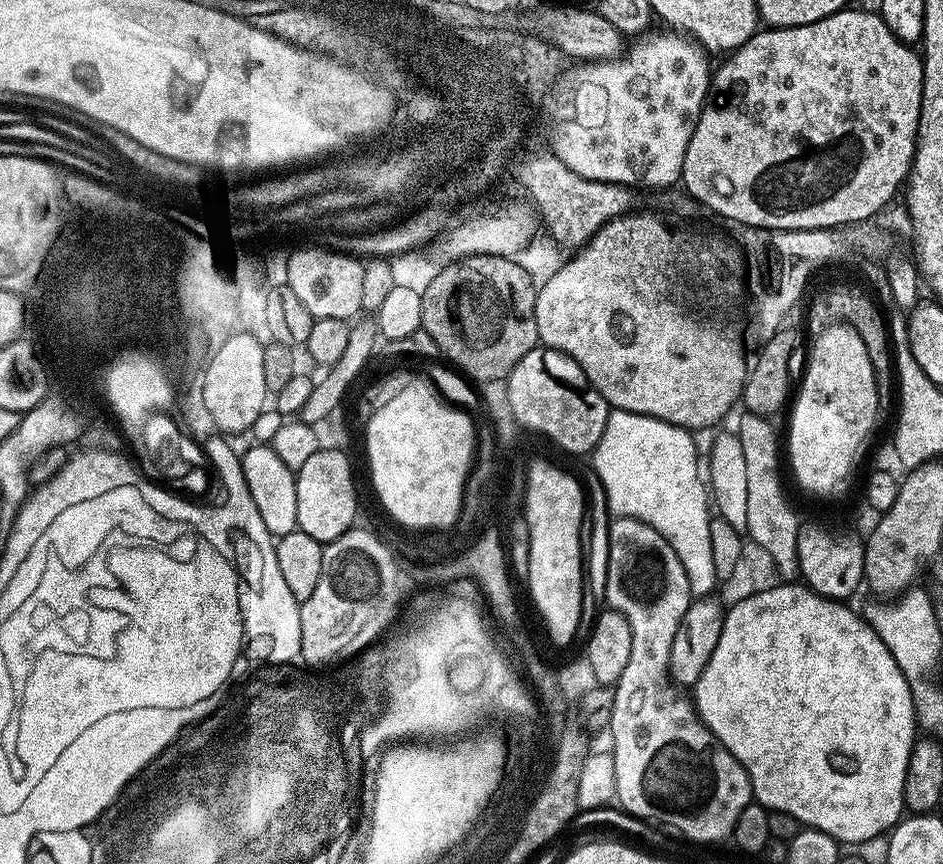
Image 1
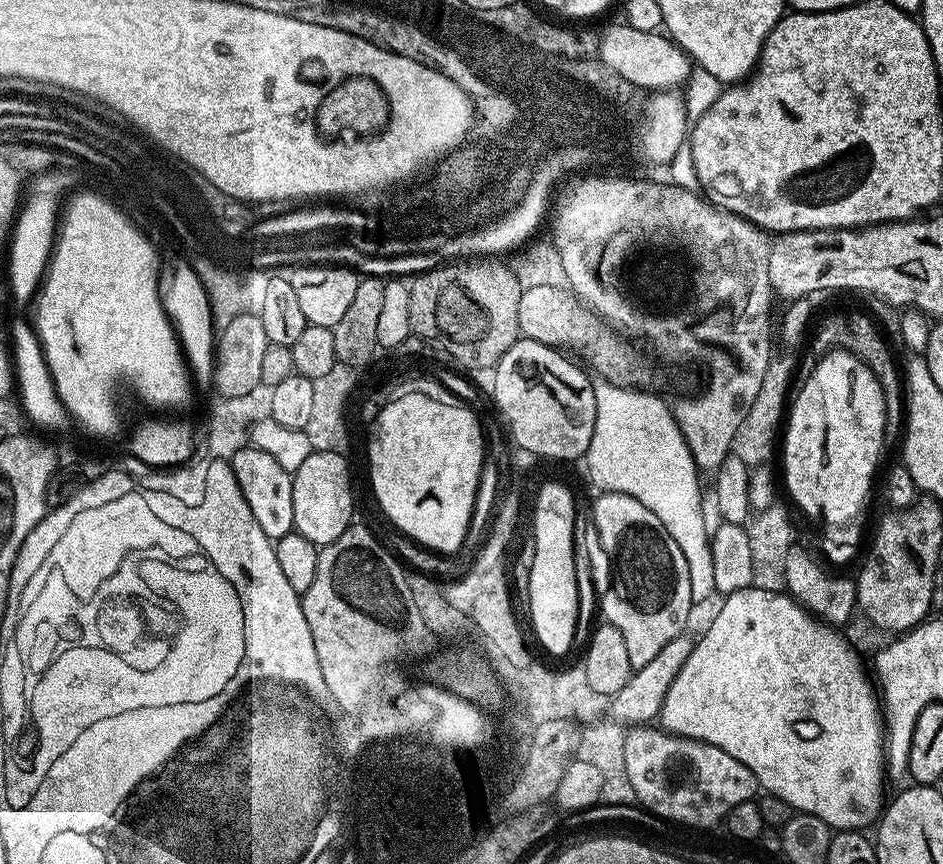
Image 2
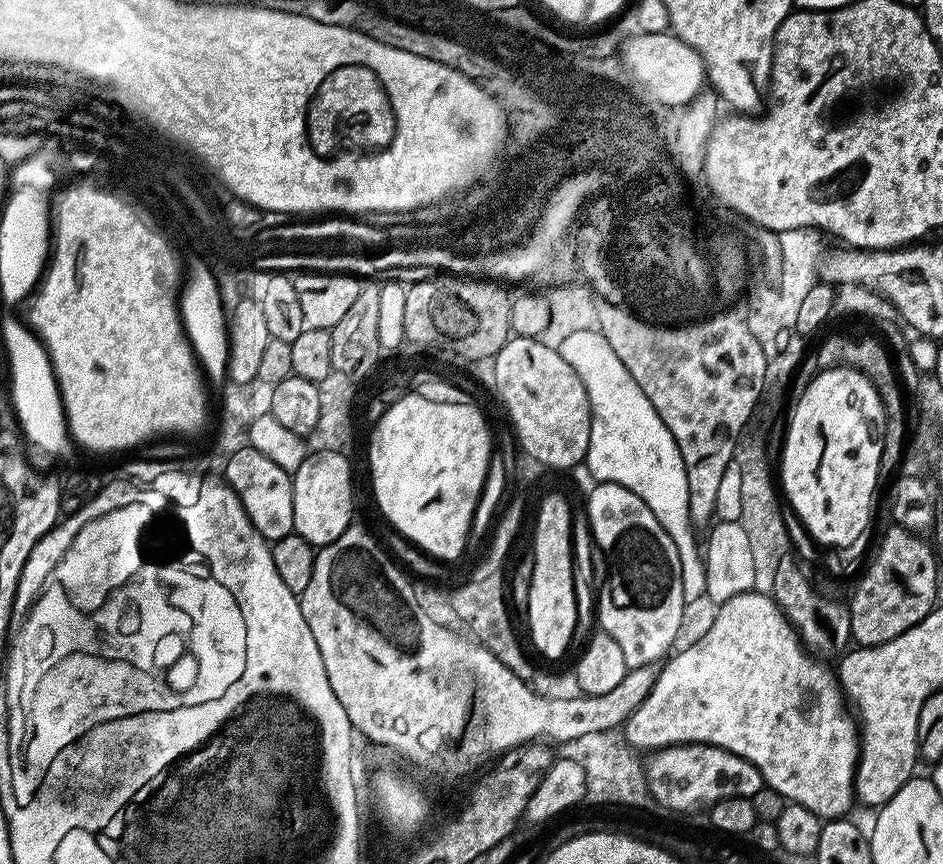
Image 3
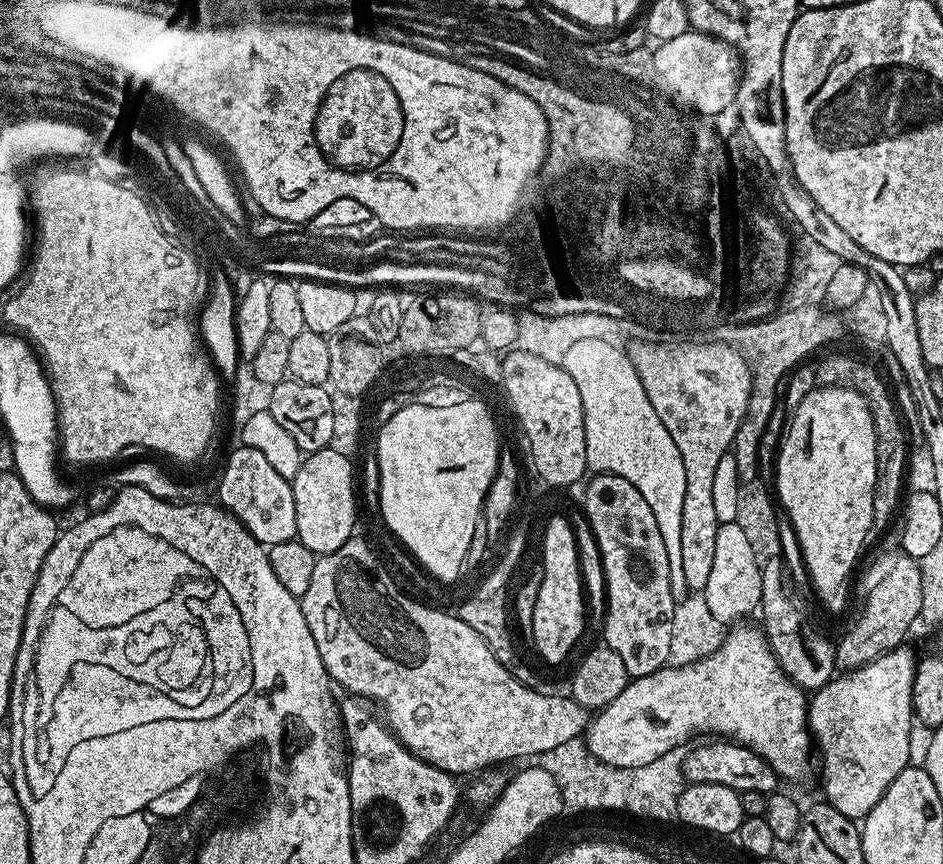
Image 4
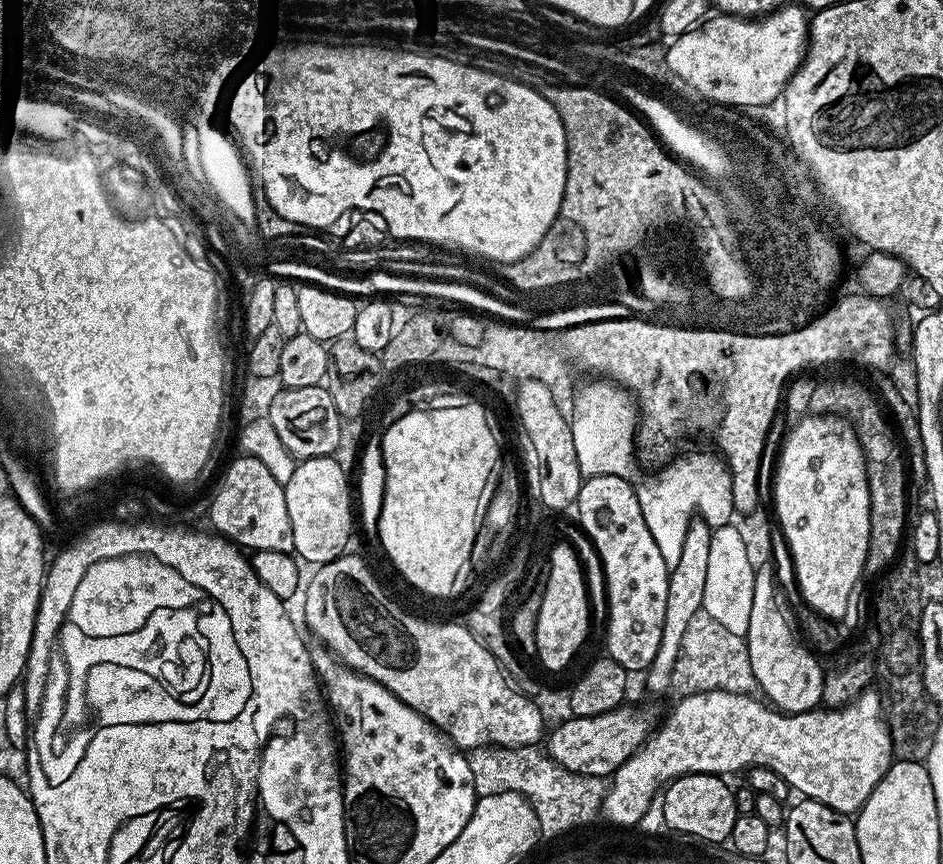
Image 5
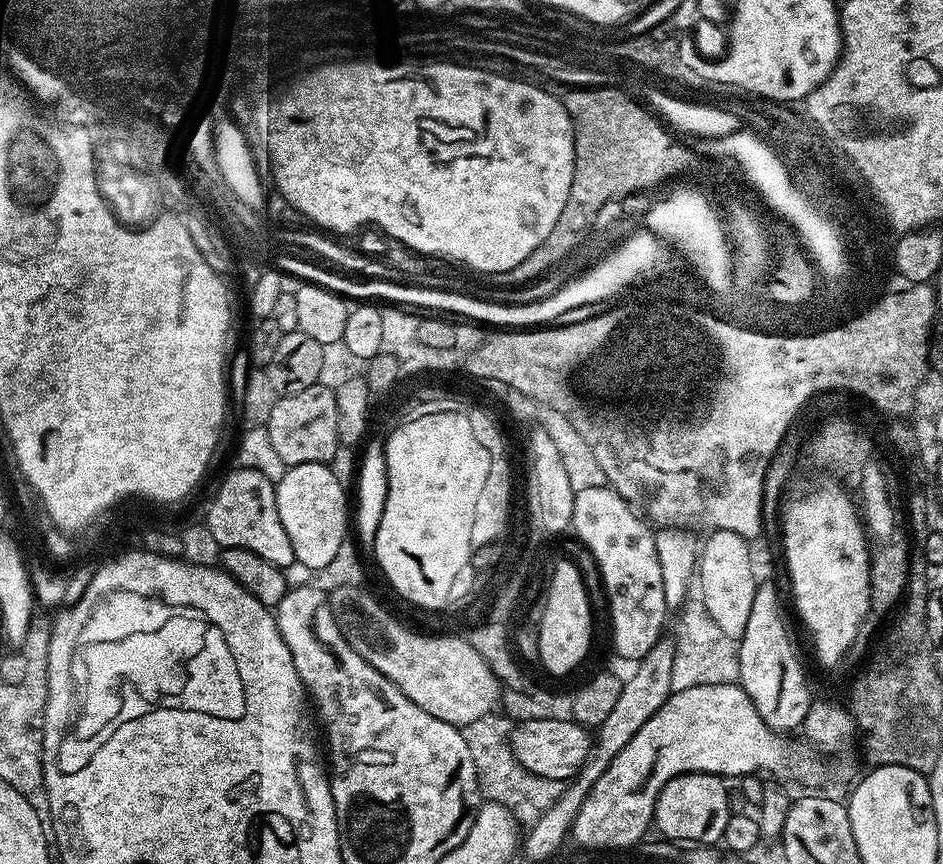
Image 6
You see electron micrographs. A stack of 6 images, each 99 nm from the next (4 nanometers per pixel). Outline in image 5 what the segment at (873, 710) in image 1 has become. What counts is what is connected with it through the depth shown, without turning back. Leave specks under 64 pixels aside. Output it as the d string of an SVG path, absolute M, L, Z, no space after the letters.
M621 706L597 716L574 716L561 720L547 733L547 755L566 770L583 776L611 777L649 739L648 720L636 708Z

